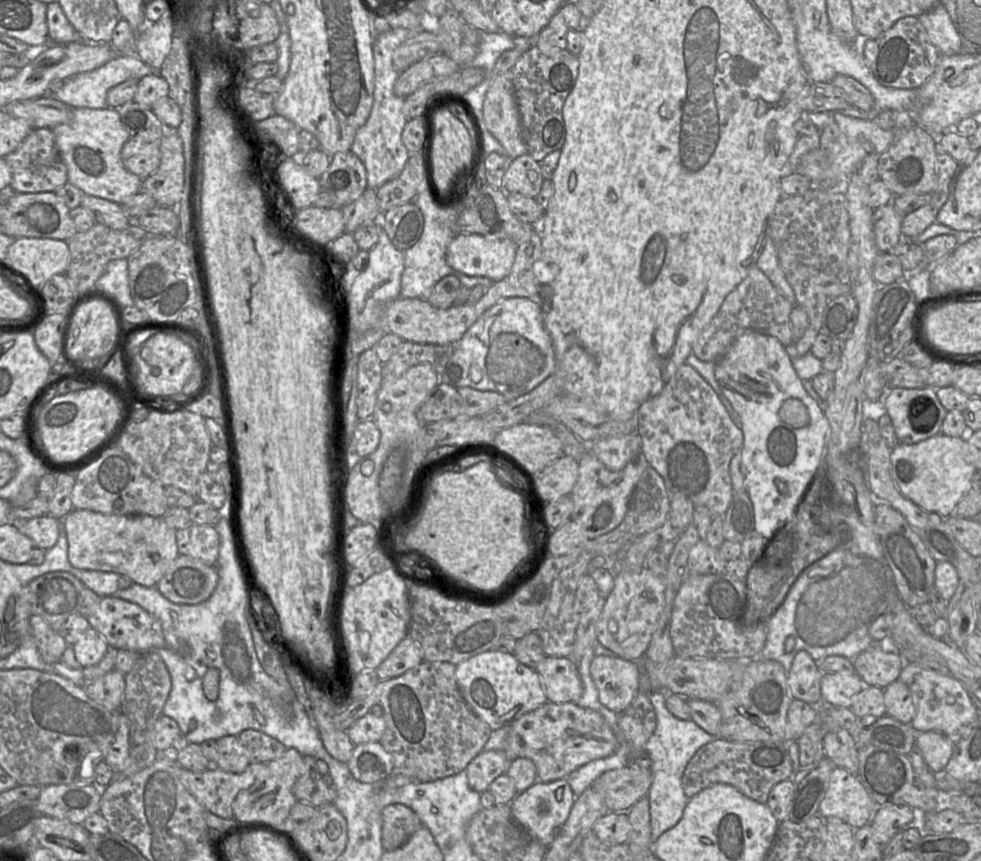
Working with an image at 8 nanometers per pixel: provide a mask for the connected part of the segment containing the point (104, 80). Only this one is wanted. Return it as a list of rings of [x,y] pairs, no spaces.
[[[119,55],[102,66],[90,71],[81,72],[64,79],[63,87],[56,93],[49,93],[48,89],[44,96],[62,101],[72,108],[100,109],[107,106],[106,96],[110,88],[128,79],[140,79],[145,75],[154,73],[155,70],[138,56]]]

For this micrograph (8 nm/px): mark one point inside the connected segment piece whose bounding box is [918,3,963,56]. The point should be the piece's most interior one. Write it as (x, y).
(941, 32)

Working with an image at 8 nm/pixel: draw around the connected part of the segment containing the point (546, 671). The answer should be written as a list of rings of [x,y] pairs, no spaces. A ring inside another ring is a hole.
[[[547,656],[535,671],[542,680],[549,702],[577,703],[583,693],[583,684],[577,666],[568,657]]]

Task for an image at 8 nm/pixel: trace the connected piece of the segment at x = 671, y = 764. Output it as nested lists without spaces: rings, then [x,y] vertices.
[[[655,690],[649,699],[656,714],[656,728],[648,739],[645,750],[651,759],[652,784],[648,791],[652,844],[667,830],[673,828],[682,818],[689,798],[682,786],[685,768],[699,748],[716,737],[699,727],[693,720],[681,720],[673,716],[665,705],[666,690]]]

